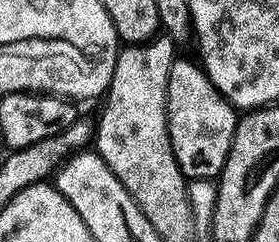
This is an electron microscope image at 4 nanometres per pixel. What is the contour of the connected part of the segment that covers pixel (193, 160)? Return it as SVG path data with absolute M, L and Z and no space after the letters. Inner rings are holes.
M185 58L177 59L171 66L167 86L167 118L171 146L186 181L216 181L231 154L231 142L239 119L238 109L219 94L211 78L200 63L193 64Z

